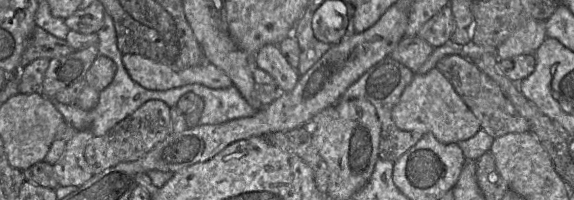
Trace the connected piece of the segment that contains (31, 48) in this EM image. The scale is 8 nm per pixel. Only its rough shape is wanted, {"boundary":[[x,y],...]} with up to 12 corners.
{"boundary":[[36,26],[26,42],[20,67],[38,58],[64,57],[74,49]]}

